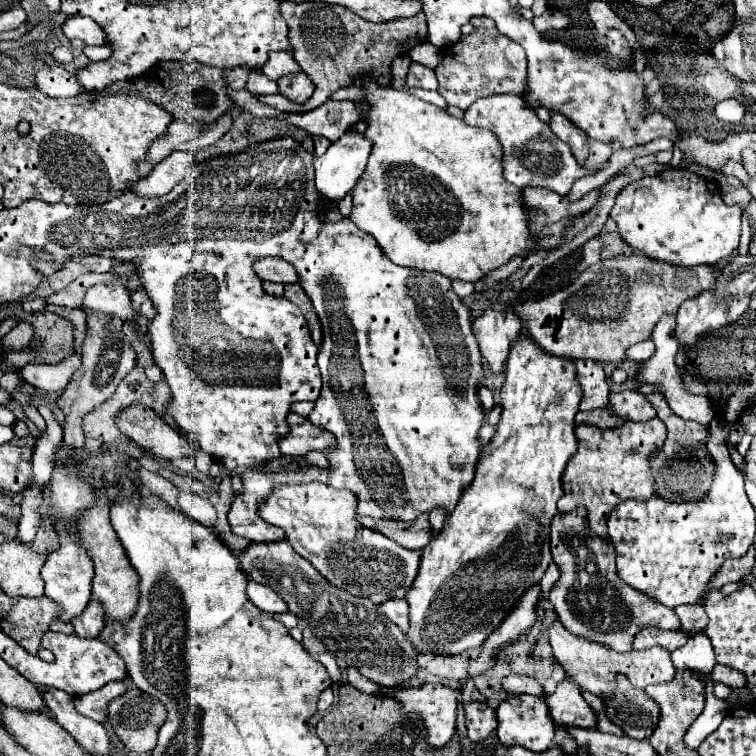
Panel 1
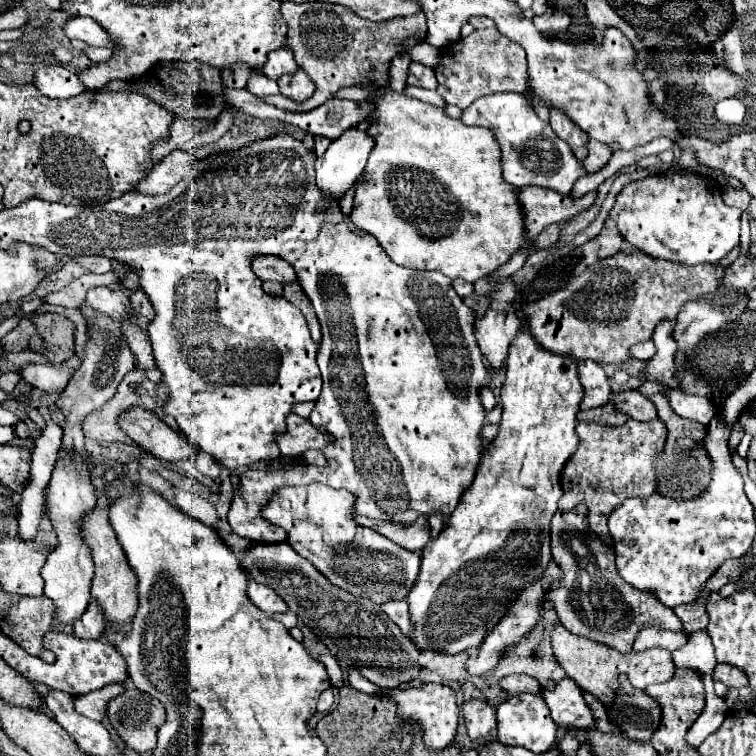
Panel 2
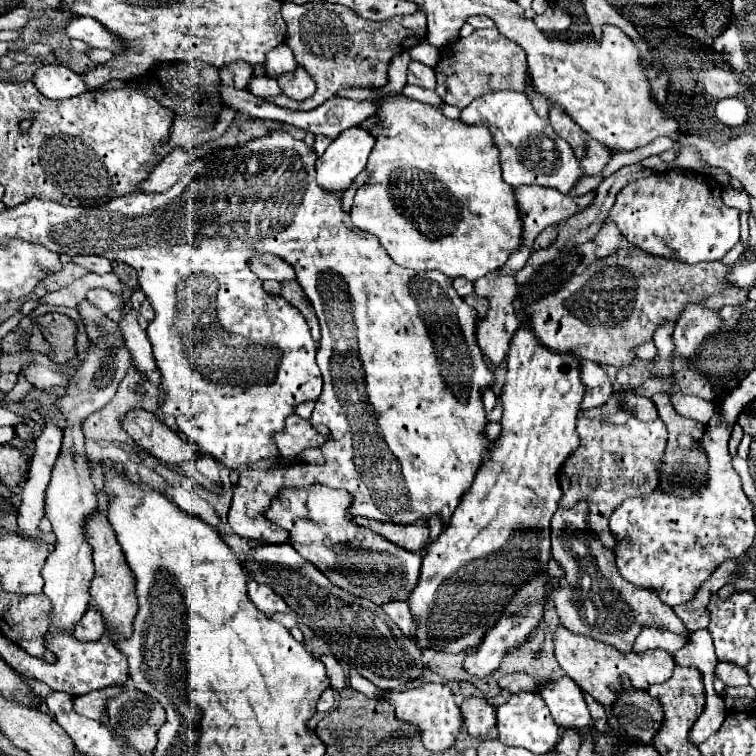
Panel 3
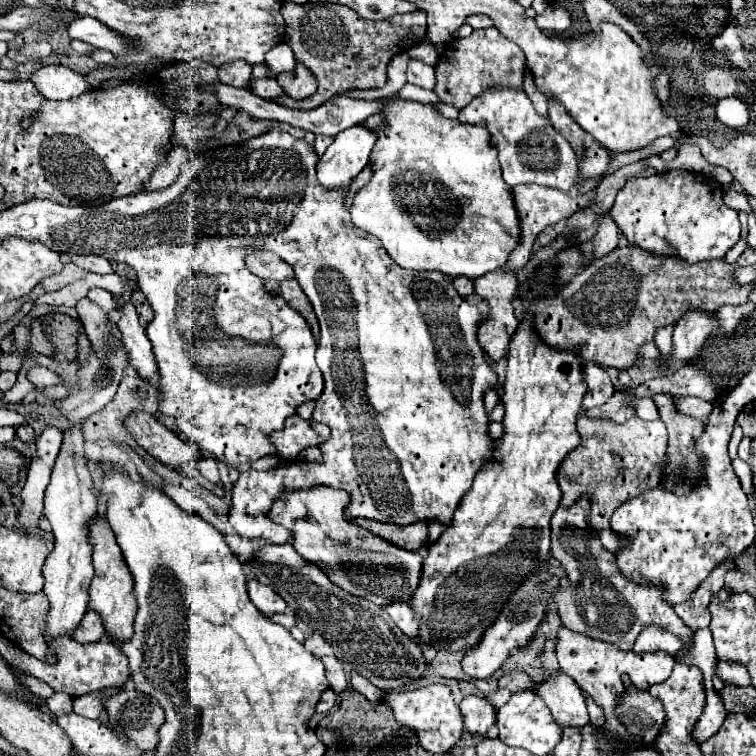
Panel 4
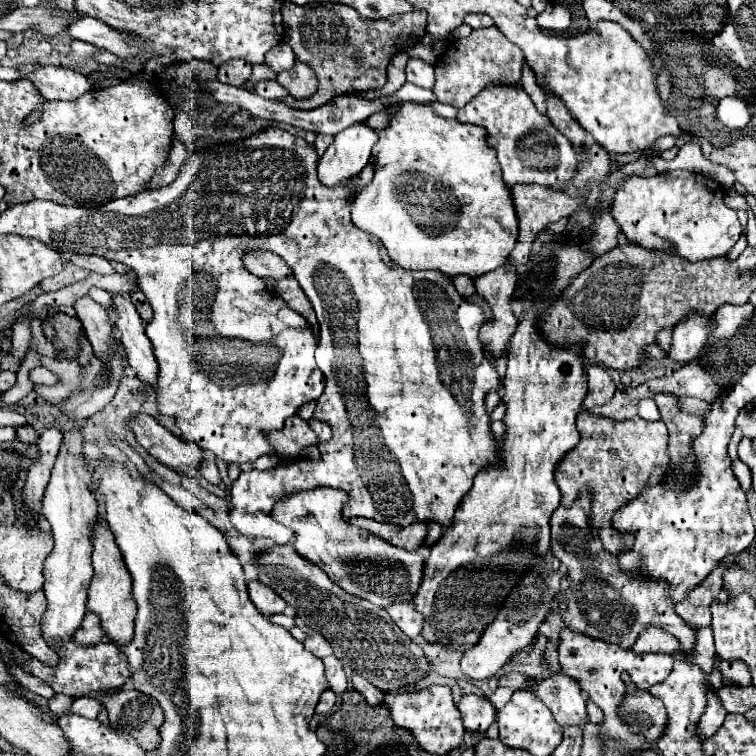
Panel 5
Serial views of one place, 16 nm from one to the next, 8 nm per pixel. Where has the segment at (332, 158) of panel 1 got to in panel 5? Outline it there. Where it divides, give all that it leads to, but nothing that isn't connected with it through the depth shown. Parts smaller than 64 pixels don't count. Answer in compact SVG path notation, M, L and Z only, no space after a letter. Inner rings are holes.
M366 124L346 128L318 160L318 180L324 186L346 186L368 164L374 144L376 132Z

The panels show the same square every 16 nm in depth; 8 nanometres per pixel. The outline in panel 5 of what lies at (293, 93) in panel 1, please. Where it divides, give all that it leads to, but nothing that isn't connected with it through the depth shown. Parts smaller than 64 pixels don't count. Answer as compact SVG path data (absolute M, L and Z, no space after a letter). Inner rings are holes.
M296 60L292 70L280 72L276 80L294 98L308 98L316 92L316 78L308 68L304 68L304 64L300 64L300 60Z

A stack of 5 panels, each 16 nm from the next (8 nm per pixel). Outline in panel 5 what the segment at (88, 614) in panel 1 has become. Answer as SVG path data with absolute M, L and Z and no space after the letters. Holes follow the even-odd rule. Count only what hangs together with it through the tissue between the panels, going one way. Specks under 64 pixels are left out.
M86 612L80 628L76 630L74 638L78 644L98 644L104 636L104 630L102 630L102 624L100 624L100 618L96 618L96 614L92 612Z

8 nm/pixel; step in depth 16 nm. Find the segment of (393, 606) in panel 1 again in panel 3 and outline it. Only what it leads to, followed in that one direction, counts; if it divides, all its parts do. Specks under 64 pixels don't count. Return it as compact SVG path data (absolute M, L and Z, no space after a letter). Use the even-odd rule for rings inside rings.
M402 600L386 602L386 604L382 606L382 610L400 626L400 630L402 630L406 636L410 636L410 632L416 628L416 624L414 624L414 620L412 620L412 614L410 614L410 608L408 608L406 602L402 602Z

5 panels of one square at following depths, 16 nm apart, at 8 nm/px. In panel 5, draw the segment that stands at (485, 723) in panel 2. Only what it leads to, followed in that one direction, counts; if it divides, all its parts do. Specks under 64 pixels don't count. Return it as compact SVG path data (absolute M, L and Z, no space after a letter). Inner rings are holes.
M468 694L458 704L464 720L464 728L472 734L486 734L486 730L496 722L496 708L480 696Z

